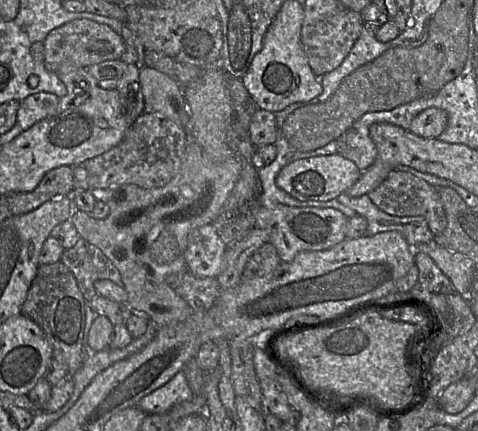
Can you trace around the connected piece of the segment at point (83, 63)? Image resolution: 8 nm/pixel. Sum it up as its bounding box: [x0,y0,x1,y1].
[43,18,126,73]

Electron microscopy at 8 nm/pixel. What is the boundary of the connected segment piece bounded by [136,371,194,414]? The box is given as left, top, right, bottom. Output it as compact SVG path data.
M179 371L168 383L142 398L136 405L147 414L164 413L186 401L192 401L191 391L183 371Z

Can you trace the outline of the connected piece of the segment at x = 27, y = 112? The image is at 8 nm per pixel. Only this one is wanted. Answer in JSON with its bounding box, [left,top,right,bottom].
[17,92,60,131]

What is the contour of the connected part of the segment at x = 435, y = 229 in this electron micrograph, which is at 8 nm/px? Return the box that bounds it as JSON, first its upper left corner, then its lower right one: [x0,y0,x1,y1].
[368,170,447,236]

